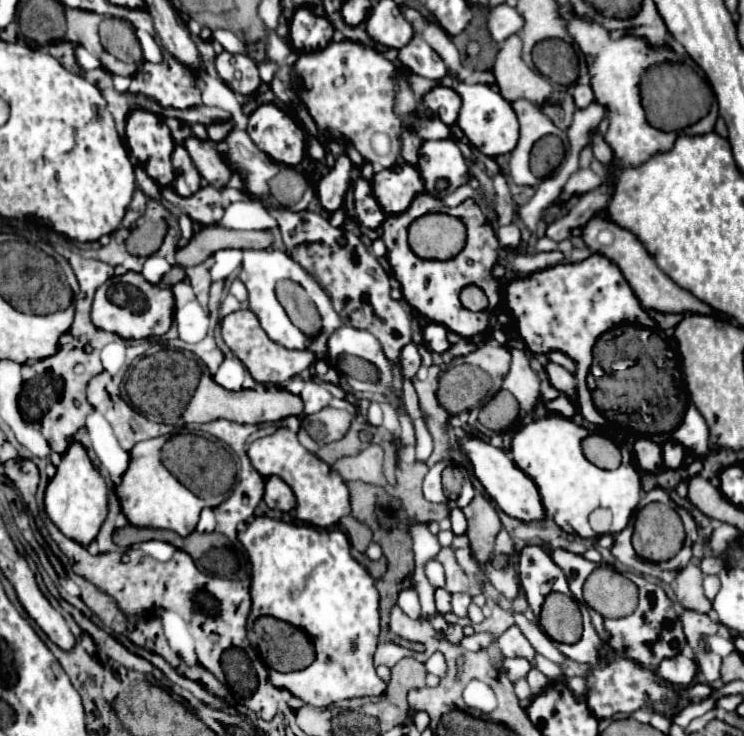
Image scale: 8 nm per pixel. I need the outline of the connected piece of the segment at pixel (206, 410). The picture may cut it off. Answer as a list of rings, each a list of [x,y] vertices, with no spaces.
[[[203,369],[197,391],[181,417],[185,423],[209,423],[215,419],[227,419],[227,421],[235,421],[235,423],[273,423],[273,421],[281,421],[289,415],[301,415],[301,413],[303,413],[301,397],[297,397],[285,389],[279,389],[275,385],[267,385],[267,387],[257,385],[255,389],[241,389],[235,393],[235,391],[227,391],[221,385],[217,385],[211,379],[209,371]]]

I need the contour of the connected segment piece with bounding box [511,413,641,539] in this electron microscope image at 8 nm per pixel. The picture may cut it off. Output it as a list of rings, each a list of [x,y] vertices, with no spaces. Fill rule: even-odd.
[[[551,413],[543,419],[535,419],[513,433],[511,455],[515,465],[537,485],[545,513],[555,519],[555,523],[567,531],[581,537],[595,539],[597,533],[589,527],[589,513],[597,507],[607,507],[613,511],[613,535],[623,531],[637,509],[641,495],[641,481],[631,463],[632,455],[622,454],[621,465],[615,471],[603,471],[589,463],[581,451],[581,439],[589,431],[577,425],[573,419]]]

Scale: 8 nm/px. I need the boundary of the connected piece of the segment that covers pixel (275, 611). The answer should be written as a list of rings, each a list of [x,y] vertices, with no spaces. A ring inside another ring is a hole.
[[[255,517],[245,531],[239,533],[251,561],[251,615],[271,615],[303,629],[315,645],[315,661],[301,671],[281,673],[269,670],[269,680],[275,687],[287,689],[303,703],[329,707],[335,701],[351,697],[377,697],[385,691],[385,681],[375,673],[373,653],[379,637],[379,593],[367,569],[351,557],[347,536],[339,531],[317,531],[307,525],[291,525],[271,517]]]

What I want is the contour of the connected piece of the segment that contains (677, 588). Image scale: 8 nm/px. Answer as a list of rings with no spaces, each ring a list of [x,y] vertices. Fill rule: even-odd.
[[[687,565],[677,573],[677,579],[673,581],[673,591],[683,609],[697,613],[711,611],[711,601],[703,593],[703,573],[697,565]]]

